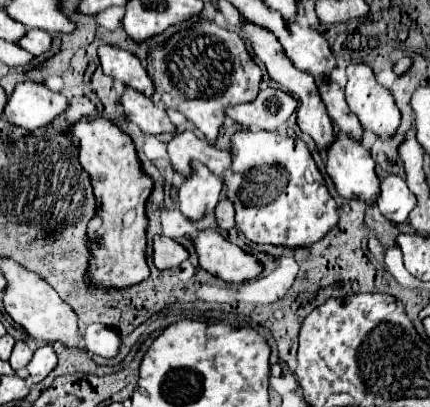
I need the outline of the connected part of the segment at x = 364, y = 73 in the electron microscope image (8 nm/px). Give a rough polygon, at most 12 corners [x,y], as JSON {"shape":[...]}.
{"shape":[[365,63],[347,67],[349,109],[383,141],[401,113]]}

